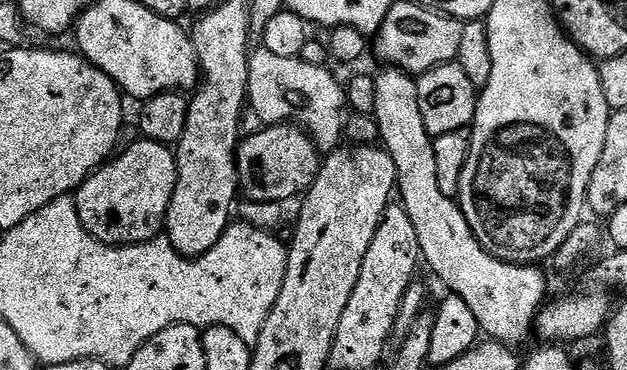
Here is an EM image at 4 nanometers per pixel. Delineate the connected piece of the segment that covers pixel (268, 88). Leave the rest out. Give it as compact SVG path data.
M259 47L249 57L247 99L249 109L263 120L264 126L290 123L306 129L320 146L334 146L342 138L345 120L345 89L330 73L330 68L305 63L302 57L285 59L273 51Z

